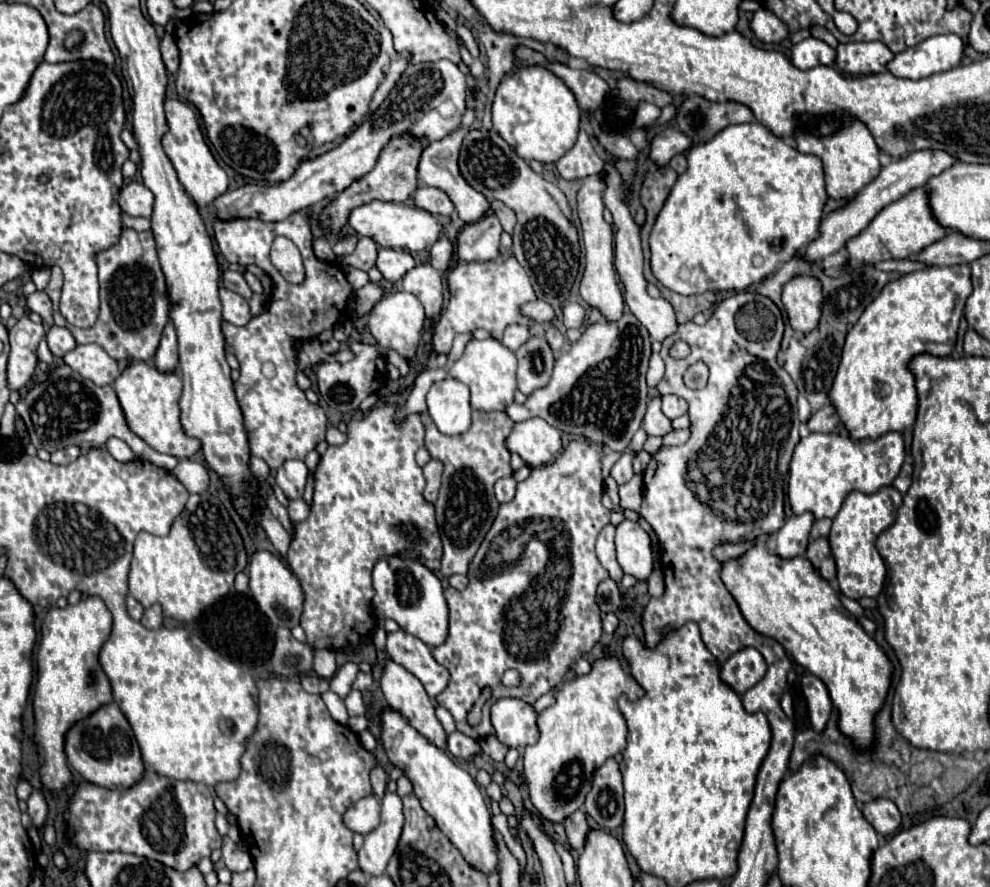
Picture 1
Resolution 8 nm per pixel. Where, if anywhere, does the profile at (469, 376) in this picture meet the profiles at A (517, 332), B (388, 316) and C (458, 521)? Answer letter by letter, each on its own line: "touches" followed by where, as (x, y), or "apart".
A: touches (505, 346)
B: apart
C: touches (488, 411)

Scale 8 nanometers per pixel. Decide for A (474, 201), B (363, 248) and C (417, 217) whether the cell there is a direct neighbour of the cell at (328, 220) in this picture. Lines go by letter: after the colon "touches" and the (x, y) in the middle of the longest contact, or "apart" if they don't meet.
A: touches (419, 163)
B: apart
C: touches (372, 202)

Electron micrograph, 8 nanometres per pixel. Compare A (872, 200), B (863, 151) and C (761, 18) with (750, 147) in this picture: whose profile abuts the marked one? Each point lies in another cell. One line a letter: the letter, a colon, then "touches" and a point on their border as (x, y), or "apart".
A: touches (818, 233)
B: touches (821, 164)
C: apart

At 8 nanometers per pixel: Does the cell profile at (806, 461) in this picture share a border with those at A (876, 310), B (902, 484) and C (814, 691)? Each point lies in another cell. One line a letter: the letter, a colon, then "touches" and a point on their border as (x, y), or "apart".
A: touches (874, 438)
B: touches (899, 469)
C: apart

